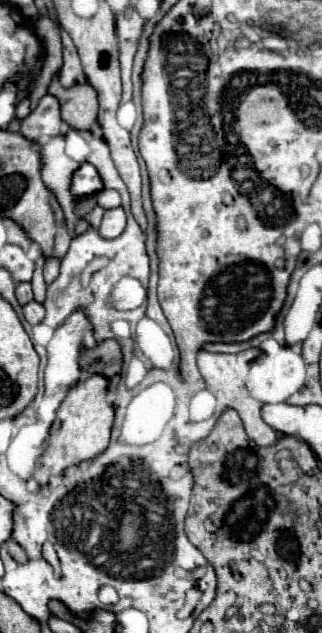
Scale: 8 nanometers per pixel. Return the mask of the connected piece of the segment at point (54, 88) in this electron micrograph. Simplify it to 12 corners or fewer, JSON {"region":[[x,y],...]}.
{"region":[[55,75],[49,93],[71,127],[89,129],[99,101],[89,83],[63,89]]}

